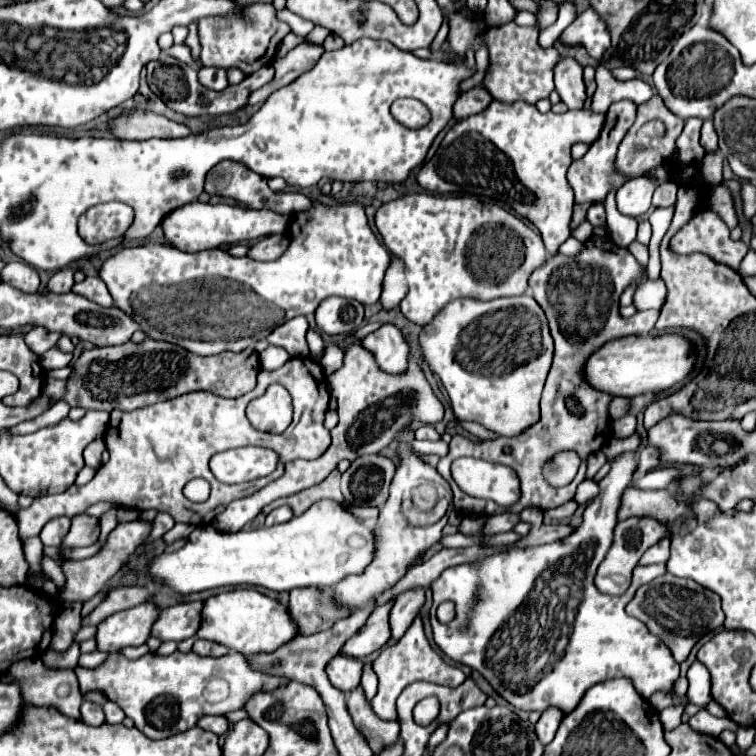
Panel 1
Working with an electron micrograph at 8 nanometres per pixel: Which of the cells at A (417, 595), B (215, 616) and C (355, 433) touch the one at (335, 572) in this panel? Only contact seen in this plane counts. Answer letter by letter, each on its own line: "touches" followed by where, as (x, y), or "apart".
A: apart
B: touches (242, 585)
C: touches (225, 532)

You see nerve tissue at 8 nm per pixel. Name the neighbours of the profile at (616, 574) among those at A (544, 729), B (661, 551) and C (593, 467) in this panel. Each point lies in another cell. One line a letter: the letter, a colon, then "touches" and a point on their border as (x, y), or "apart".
A: apart
B: touches (651, 546)
C: apart

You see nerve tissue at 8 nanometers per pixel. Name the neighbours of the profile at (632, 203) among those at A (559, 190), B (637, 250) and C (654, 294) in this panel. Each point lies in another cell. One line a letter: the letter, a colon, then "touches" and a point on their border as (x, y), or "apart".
A: apart
B: apart
C: apart

